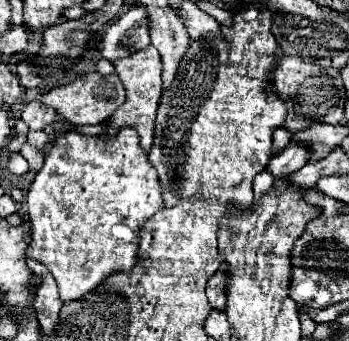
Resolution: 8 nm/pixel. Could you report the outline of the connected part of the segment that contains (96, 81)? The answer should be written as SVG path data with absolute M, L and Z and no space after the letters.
M96 70L80 76L78 80L66 84L62 88L54 88L54 90L42 94L44 104L50 106L50 108L54 108L56 112L60 112L74 126L82 126L82 124L102 124L106 118L110 118L114 114L116 108L120 108L124 104L124 98L126 98L126 94L124 94L122 80L116 74L102 76Z

